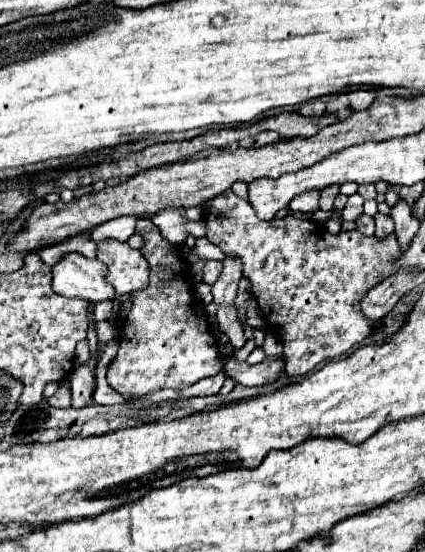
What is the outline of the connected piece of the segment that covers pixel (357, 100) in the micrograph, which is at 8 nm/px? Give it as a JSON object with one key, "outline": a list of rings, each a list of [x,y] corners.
{"outline":[[[358,89],[358,91],[352,91],[352,97],[350,97],[350,109],[352,111],[360,111],[360,109],[368,109],[370,103],[376,99],[376,91],[368,91],[368,89]]]}

